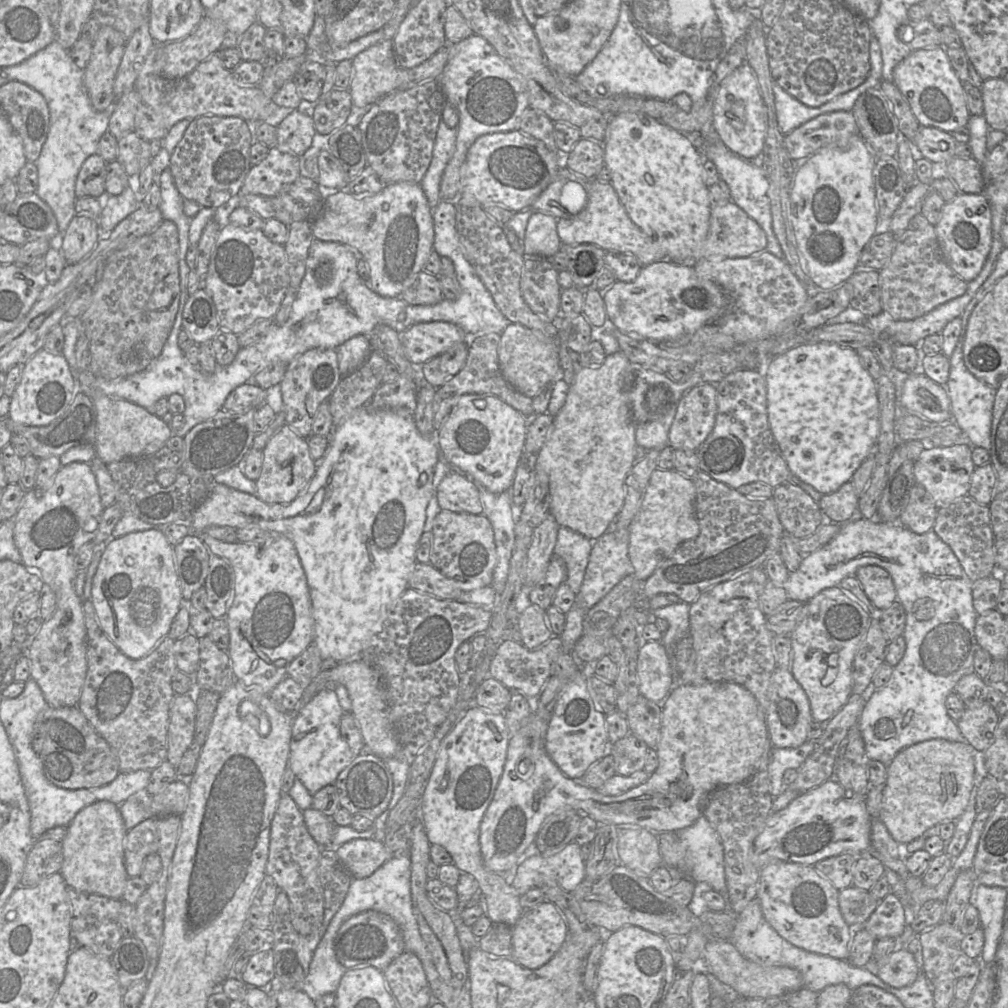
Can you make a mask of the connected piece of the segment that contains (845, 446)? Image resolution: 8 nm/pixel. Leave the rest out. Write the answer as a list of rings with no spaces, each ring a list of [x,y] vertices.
[[[805,342],[772,357],[764,379],[769,427],[790,473],[820,494],[835,492],[851,480],[879,434],[876,383],[863,368],[857,351],[833,342]]]

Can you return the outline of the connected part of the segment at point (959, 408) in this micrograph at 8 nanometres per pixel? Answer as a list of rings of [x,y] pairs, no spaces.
[[[959,336],[956,348],[949,358],[950,372],[945,387],[951,401],[952,421],[962,429],[973,447],[977,446],[990,450],[996,388],[980,381],[967,369],[963,357],[964,341],[965,336]]]

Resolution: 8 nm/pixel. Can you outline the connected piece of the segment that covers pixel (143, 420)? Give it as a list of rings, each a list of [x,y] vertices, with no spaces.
[[[89,369],[76,375],[78,389],[89,396],[96,407],[97,427],[94,449],[96,456],[105,464],[151,456],[172,436],[170,425],[160,417],[133,402],[105,394],[97,384],[97,377]]]

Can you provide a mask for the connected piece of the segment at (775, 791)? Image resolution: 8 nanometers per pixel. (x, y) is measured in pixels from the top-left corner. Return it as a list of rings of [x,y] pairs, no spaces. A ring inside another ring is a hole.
[[[806,741],[797,748],[773,747],[768,765],[769,788],[771,795],[776,798],[785,786],[783,774],[787,769],[797,770],[814,749],[814,741]]]

